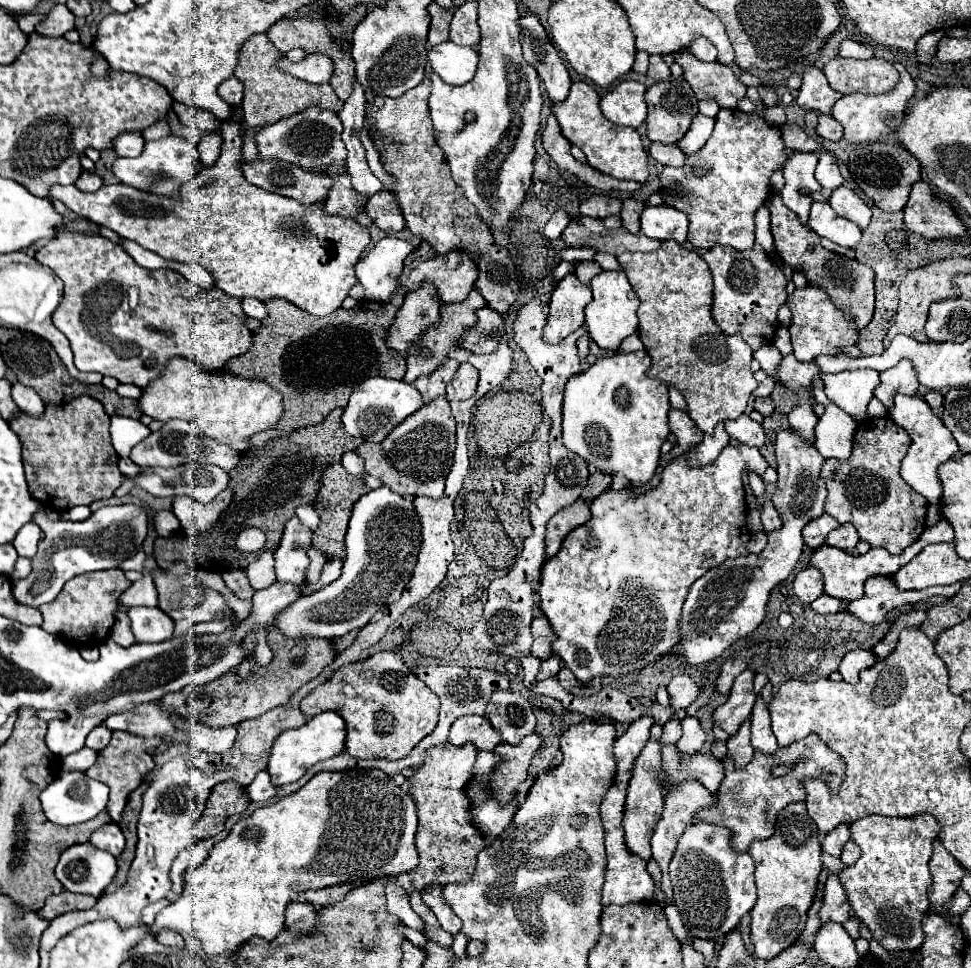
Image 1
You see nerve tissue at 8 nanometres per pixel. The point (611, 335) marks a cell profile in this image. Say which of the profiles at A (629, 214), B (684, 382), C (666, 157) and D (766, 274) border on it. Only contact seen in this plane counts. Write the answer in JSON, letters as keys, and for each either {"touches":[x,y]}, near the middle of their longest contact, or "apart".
{"A":"apart","B":{"touches":[636,295]},"C":"apart","D":"apart"}

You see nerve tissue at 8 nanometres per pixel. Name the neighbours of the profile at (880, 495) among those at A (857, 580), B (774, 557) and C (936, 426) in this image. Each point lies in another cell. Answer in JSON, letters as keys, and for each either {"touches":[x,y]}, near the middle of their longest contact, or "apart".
{"A":{"touches":[904,548]},"B":{"touches":[825,485]},"C":{"touches":[904,457]}}

